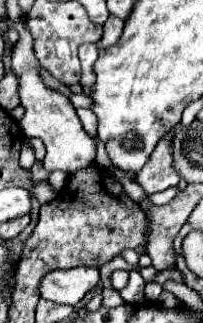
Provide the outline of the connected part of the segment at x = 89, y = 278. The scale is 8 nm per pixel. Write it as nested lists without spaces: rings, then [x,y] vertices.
[[[73,267],[73,269],[55,269],[39,281],[39,297],[63,303],[77,305],[91,289],[99,285],[99,269],[95,267]]]

